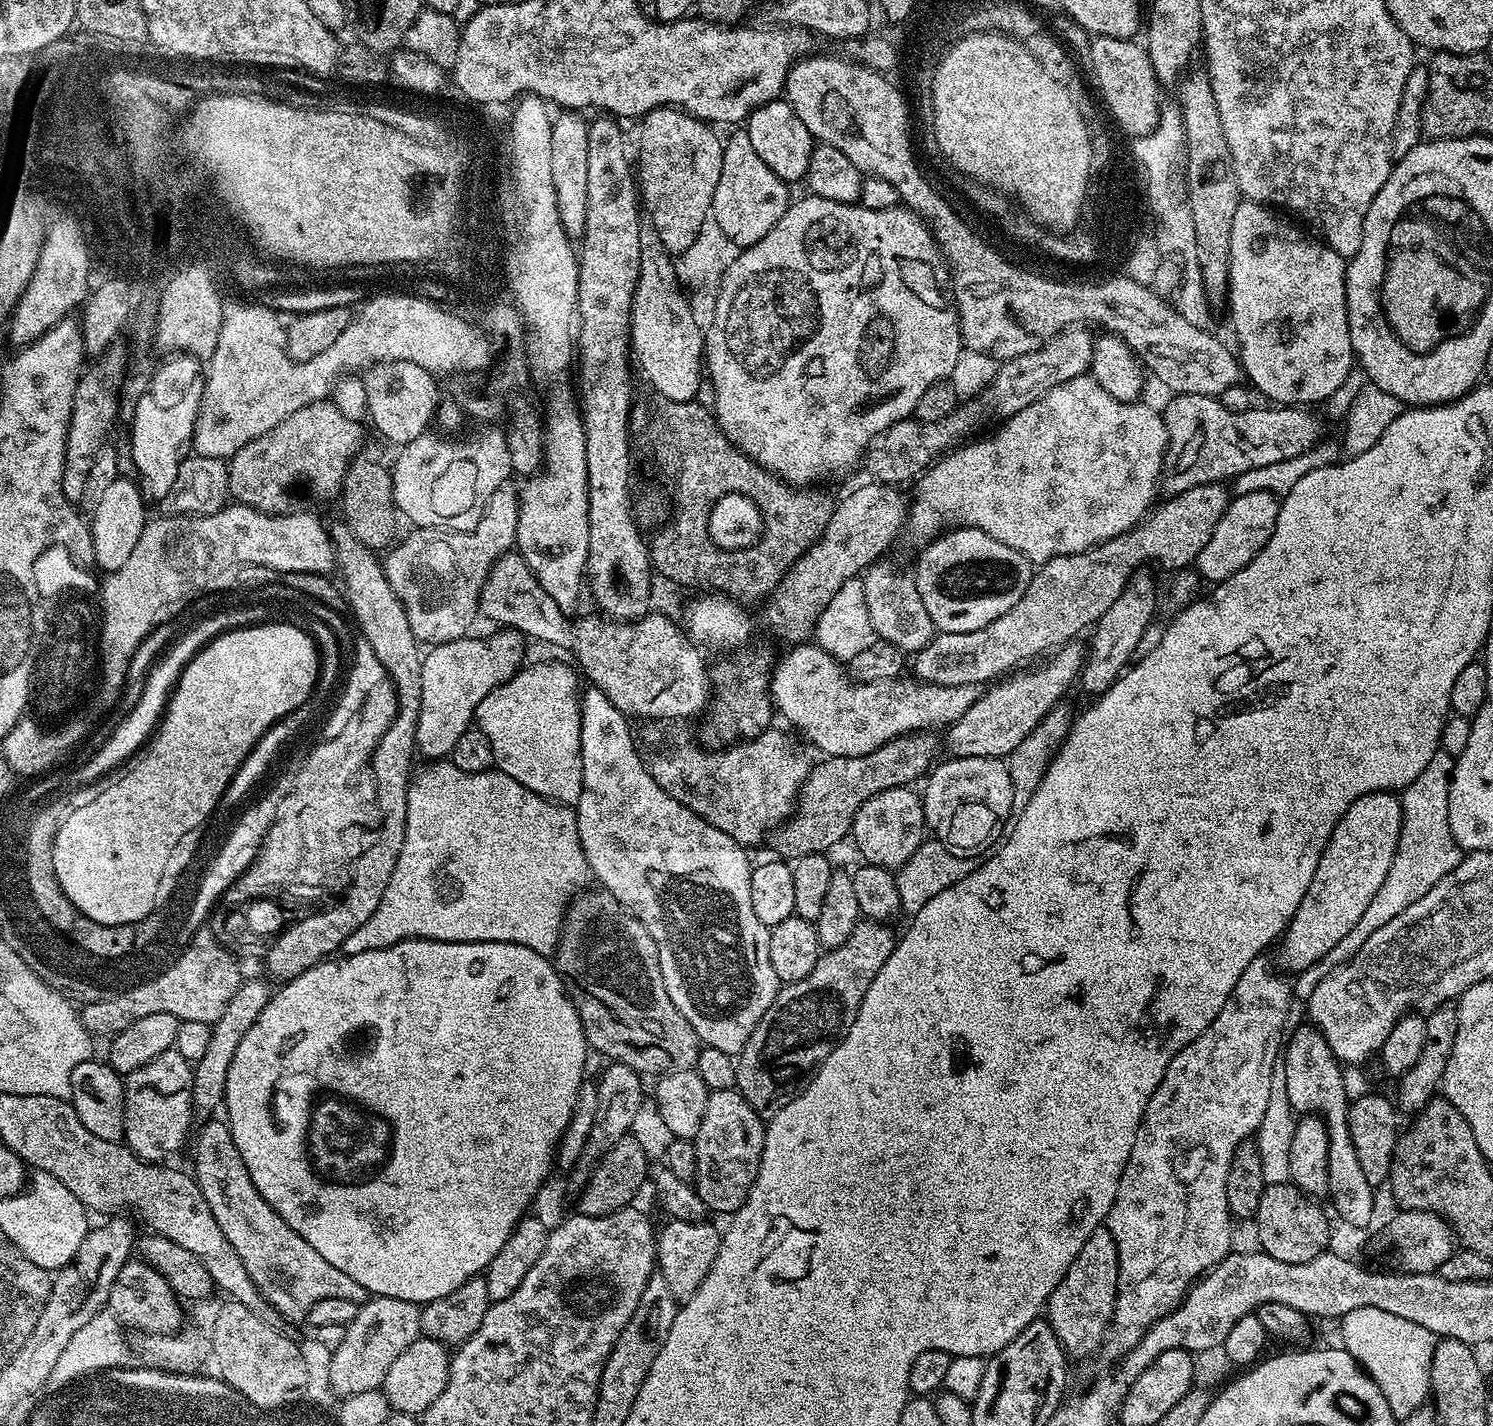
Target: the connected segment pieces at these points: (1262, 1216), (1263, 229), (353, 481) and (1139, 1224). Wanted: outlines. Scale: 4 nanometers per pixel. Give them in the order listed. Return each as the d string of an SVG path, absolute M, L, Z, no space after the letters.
M1292 1183L1270 1184L1265 1187L1258 1202L1254 1217L1256 1236L1260 1239L1263 1255L1278 1258L1278 1262L1310 1262L1318 1258L1329 1247L1328 1216L1329 1213L1319 1208L1317 1201L1298 1190Z
M1241 199L1240 205L1238 206L1238 211L1234 213L1234 226L1230 229L1230 254L1228 255L1228 261L1230 262L1230 270L1228 271L1228 295L1226 297L1227 307L1232 307L1232 324L1236 327L1236 336L1240 339L1240 348L1238 347L1238 359L1242 365L1242 372L1245 377L1248 376L1252 381L1250 381L1251 387L1255 389L1257 393L1260 392L1264 396L1269 396L1271 403L1276 406L1316 406L1312 404L1325 402L1330 398L1332 394L1341 386L1342 382L1346 381L1346 376L1350 374L1352 368L1354 367L1354 357L1352 354L1352 343L1350 342L1350 326L1348 325L1348 307L1346 306L1346 260L1345 257L1338 255L1334 249L1328 247L1324 243L1323 239L1317 238L1315 235L1307 236L1300 228L1295 228L1288 220L1283 220L1280 216L1279 211L1273 210L1269 205L1257 204L1254 200Z
M364 459L353 460L346 470L342 493L342 501L344 500L342 520L352 531L354 538L358 538L358 542L373 550L381 550L380 548L384 547L387 549L397 539L398 509L392 498L392 473L387 467L383 468L378 461Z
M1267 955L1254 958L1254 962L1250 962L1250 966L1246 966L1246 970L1242 970L1242 978L1238 978L1238 986L1234 986L1234 990L1230 994L1226 1006L1222 1006L1218 1018L1214 1018L1214 1022L1210 1022L1210 1026L1206 1026L1203 1034L1194 1038L1194 1042L1190 1042L1190 1046L1186 1046L1173 1058L1170 1066L1166 1066L1166 1074L1162 1074L1162 1082L1158 1082L1158 1090L1154 1090L1154 1094L1144 1111L1144 1117L1140 1120L1138 1134L1134 1138L1134 1150L1130 1150L1130 1158L1122 1170L1122 1178L1118 1182L1118 1194L1114 1198L1114 1206L1106 1221L1108 1233L1114 1238L1114 1246L1118 1246L1118 1290L1116 1291L1116 1305L1114 1306L1112 1322L1106 1337L1106 1348L1109 1348L1116 1355L1116 1358L1123 1357L1125 1352L1138 1346L1138 1342L1154 1326L1154 1322L1158 1322L1166 1314L1175 1310L1183 1302L1189 1288L1201 1276L1211 1273L1215 1269L1212 1268L1215 1264L1222 1263L1232 1248L1234 1217L1229 1212L1226 1202L1226 1174L1230 1174L1234 1152L1238 1150L1238 1146L1243 1140L1249 1139L1256 1133L1262 1122L1262 1117L1266 1114L1266 1106L1270 1106L1272 1071L1278 1067L1278 1057L1282 1052L1282 1041L1286 1036L1284 1023L1288 1020L1288 1007L1294 1004L1294 988L1289 977L1279 971L1272 972L1272 964L1268 959Z

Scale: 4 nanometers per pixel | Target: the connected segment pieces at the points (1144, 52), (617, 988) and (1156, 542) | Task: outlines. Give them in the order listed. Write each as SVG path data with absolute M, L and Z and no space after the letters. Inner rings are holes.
M1097 36L1091 42L1093 44L1088 48L1088 56L1092 59L1092 72L1096 75L1100 96L1109 114L1116 119L1115 127L1121 133L1124 131L1128 138L1150 134L1159 124L1162 85L1154 74L1147 47L1143 43L1136 44L1135 39L1123 40L1109 36Z
M596 886L573 899L564 914L554 963L565 992L578 1010L589 1049L596 1051L597 1048L609 1056L609 1061L630 1066L645 1077L659 1078L678 1070L695 1069L702 1045L694 1026L682 1018L678 1006L674 1006L670 994L666 994L654 938L650 938L650 930L646 930L632 912L626 911L614 894Z
M1223 483L1203 484L1194 486L1177 496L1168 496L1165 504L1157 503L1148 515L1128 532L1096 544L1085 552L1056 556L1039 565L1032 573L1030 586L1026 586L1026 594L1022 594L1022 598L1018 598L1016 605L1006 610L1002 618L994 618L994 622L990 622L982 630L970 630L966 634L940 632L933 636L932 641L921 652L915 653L915 679L938 686L970 686L971 684L988 686L1016 670L1011 668L1016 668L1019 664L1034 659L1035 656L1043 657L1075 641L1079 637L1076 636L1079 632L1087 633L1090 626L1095 626L1102 618L1102 614L1110 610L1110 605L1116 601L1118 594L1122 594L1122 590L1128 585L1128 580L1133 574L1141 571L1145 566L1152 566L1148 564L1157 564L1160 568L1172 568L1171 570L1184 570L1195 561L1196 555L1203 550L1206 542L1210 542L1210 534L1214 534L1214 526L1218 526L1222 514L1229 506L1230 492L1228 488L1227 490L1224 488L1227 487Z

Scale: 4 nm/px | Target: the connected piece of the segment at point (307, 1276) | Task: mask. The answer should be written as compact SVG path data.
M220 1118L204 1122L196 1136L191 1171L202 1190L202 1198L206 1198L206 1206L210 1206L210 1214L214 1214L214 1222L218 1222L222 1234L226 1234L230 1246L238 1250L238 1258L242 1258L250 1278L254 1278L254 1286L258 1286L266 1302L288 1322L307 1321L308 1311L316 1302L322 1302L322 1298L346 1298L346 1302L354 1302L357 1306L363 1304L370 1293L358 1286L354 1278L330 1266L330 1262L326 1262L298 1230L290 1230L274 1206L258 1194L258 1186L254 1186L250 1170L246 1170L238 1146L234 1146L227 1123L216 1119Z

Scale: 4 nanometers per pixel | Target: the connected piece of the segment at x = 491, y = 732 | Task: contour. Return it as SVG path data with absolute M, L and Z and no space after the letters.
M545 661L529 663L509 679L506 683L493 689L492 692L484 696L482 702L477 706L475 713L475 725L480 732L486 734L490 741L491 750L494 753L494 766L497 771L514 778L522 786L532 790L542 797L546 797L555 803L575 805L575 802L581 796L582 790L582 758L581 758L581 706L580 706L580 685L578 686L579 673L577 674L563 661Z

